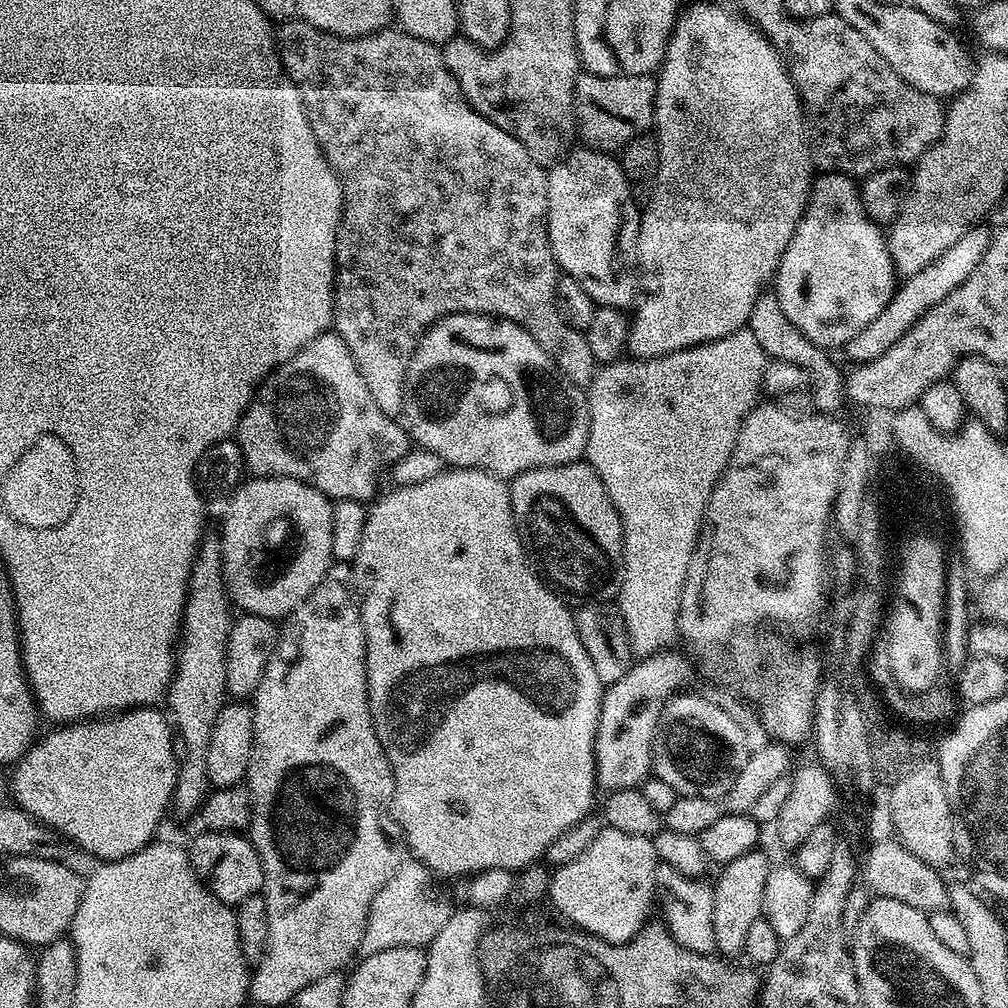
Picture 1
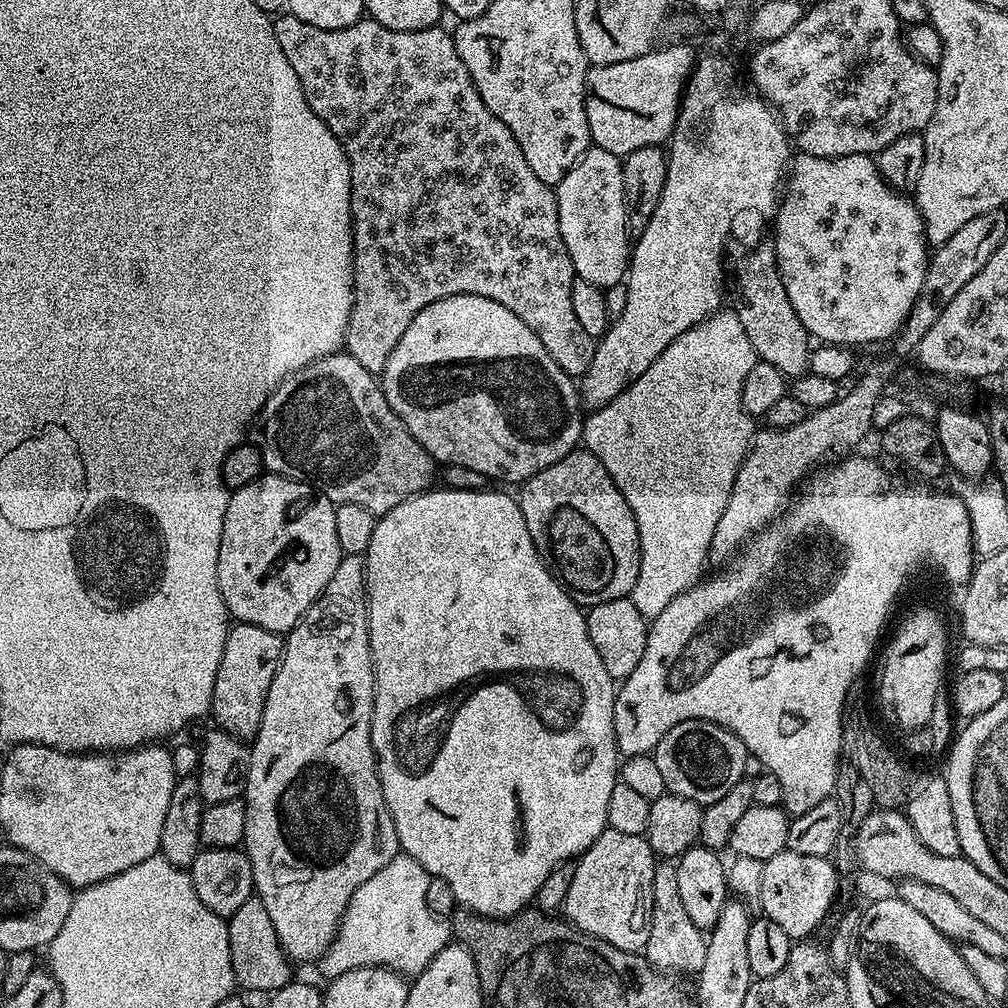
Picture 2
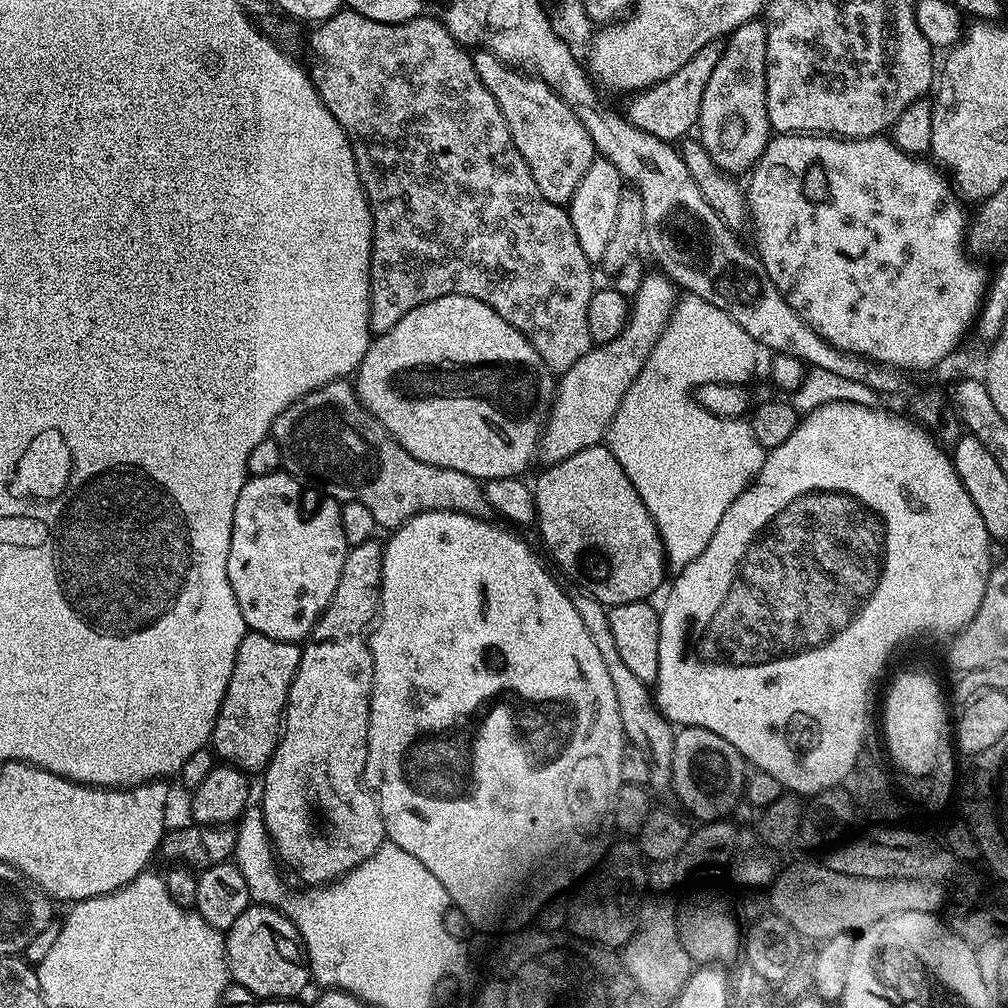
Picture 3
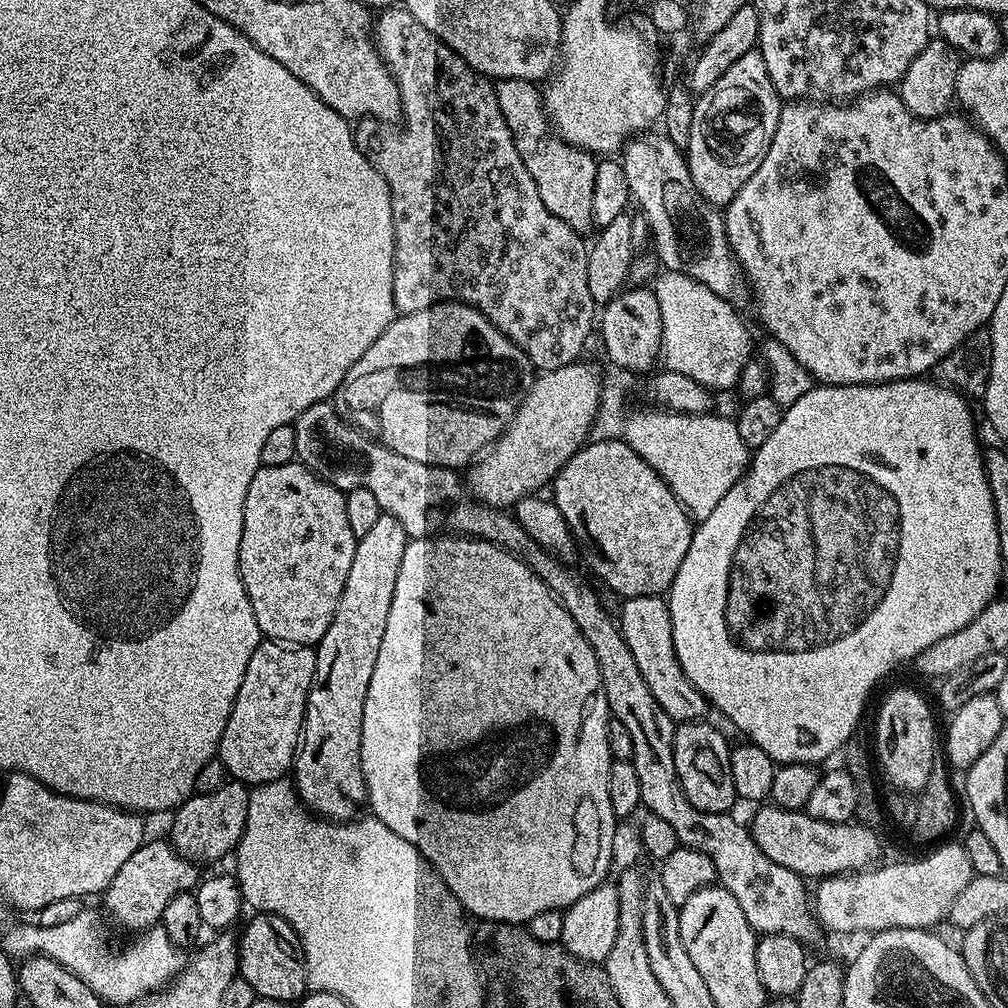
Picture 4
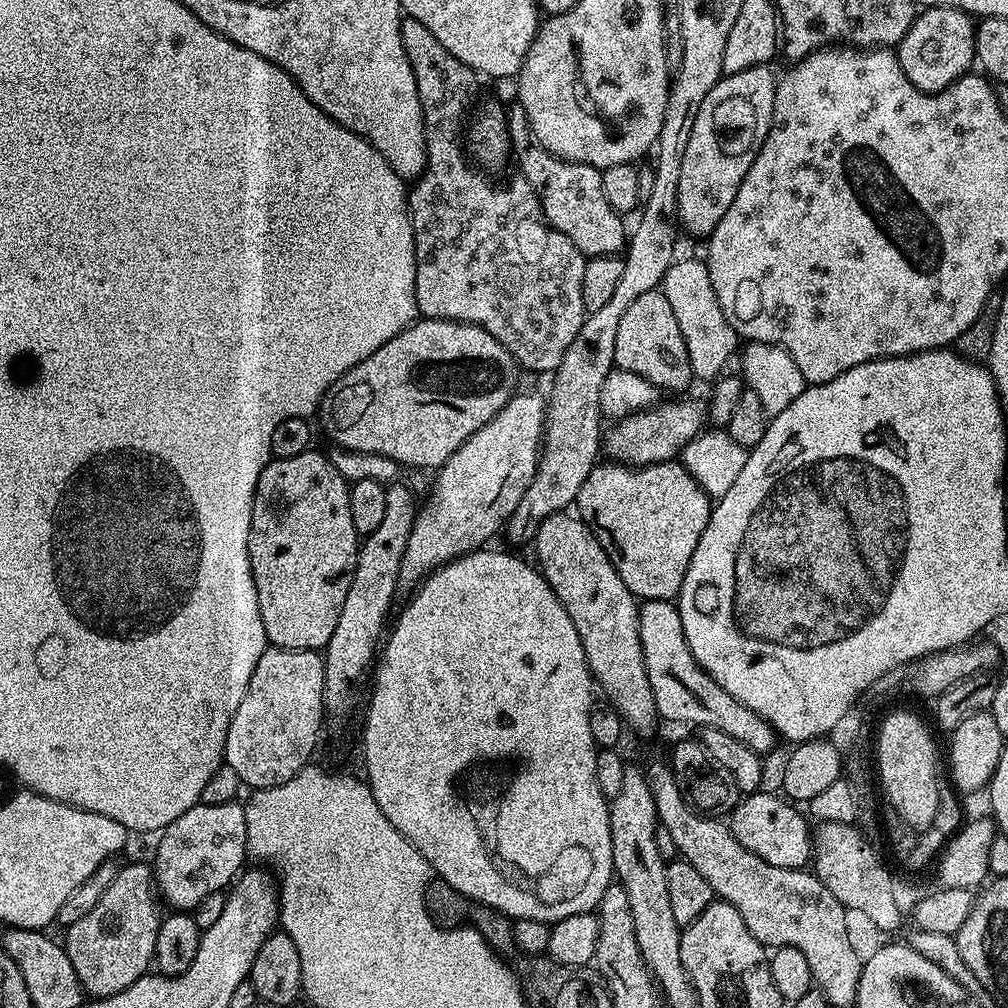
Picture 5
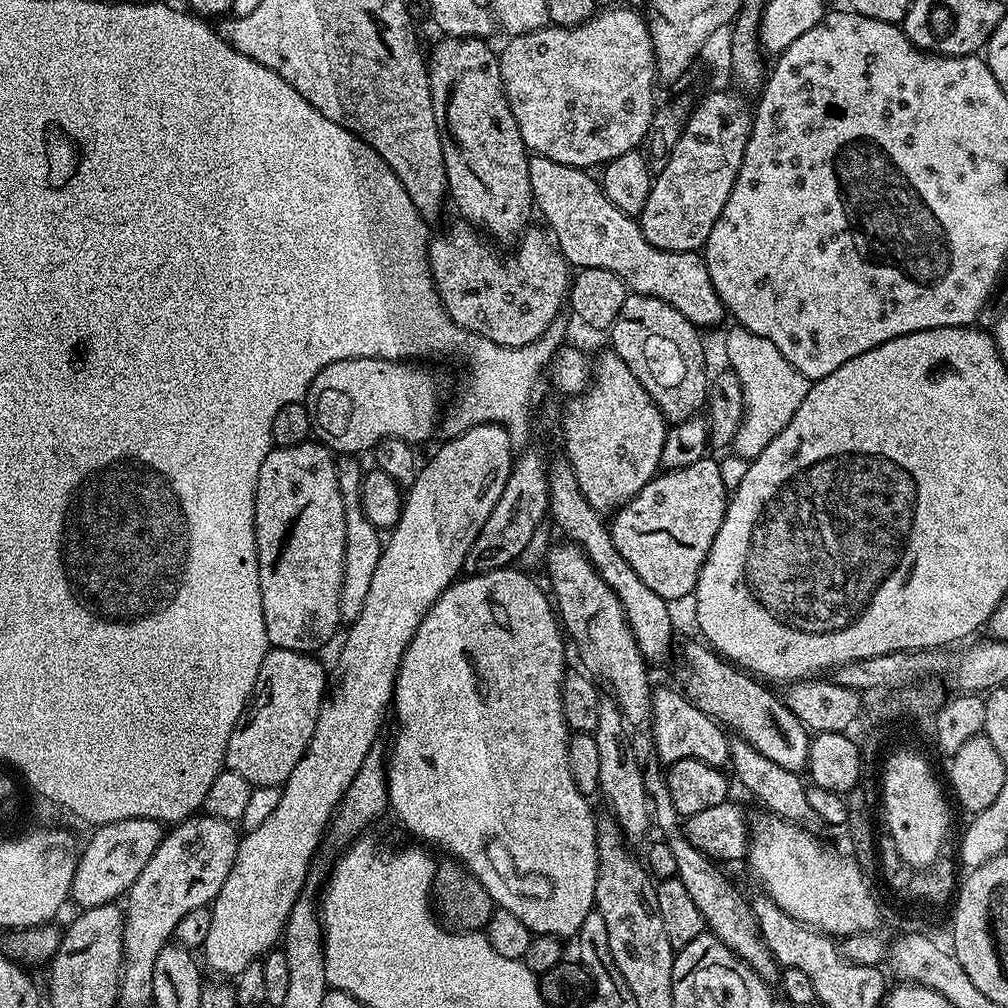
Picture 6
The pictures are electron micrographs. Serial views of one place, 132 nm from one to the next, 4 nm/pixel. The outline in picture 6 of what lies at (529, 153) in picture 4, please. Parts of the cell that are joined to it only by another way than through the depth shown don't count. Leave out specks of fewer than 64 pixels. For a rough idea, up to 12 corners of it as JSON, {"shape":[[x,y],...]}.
{"shape":[[529,155],[573,269],[610,270],[701,330],[726,320],[700,252],[650,246],[585,169]]}

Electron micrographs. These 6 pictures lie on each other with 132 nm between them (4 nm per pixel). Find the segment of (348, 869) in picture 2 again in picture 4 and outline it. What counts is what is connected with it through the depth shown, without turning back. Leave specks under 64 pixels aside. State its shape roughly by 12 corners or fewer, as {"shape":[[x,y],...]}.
{"shape":[[358,537],[294,761],[307,811],[354,816],[362,714],[409,539]]}

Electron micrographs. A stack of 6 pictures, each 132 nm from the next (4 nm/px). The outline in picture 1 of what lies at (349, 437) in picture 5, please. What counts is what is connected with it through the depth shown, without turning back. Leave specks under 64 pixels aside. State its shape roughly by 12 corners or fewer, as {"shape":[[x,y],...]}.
{"shape":[[444,316],[411,439],[501,478],[574,464],[590,414],[525,328]]}

